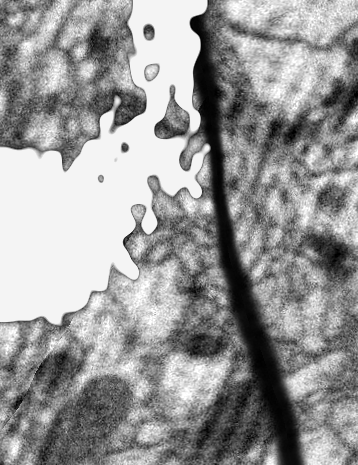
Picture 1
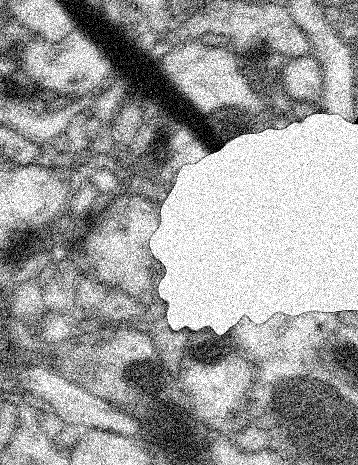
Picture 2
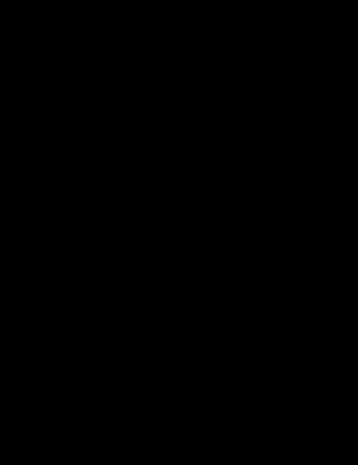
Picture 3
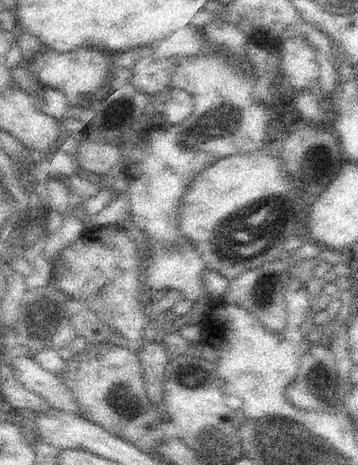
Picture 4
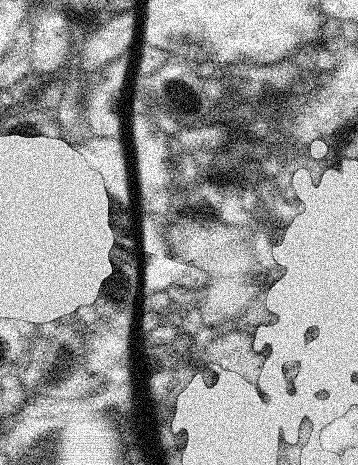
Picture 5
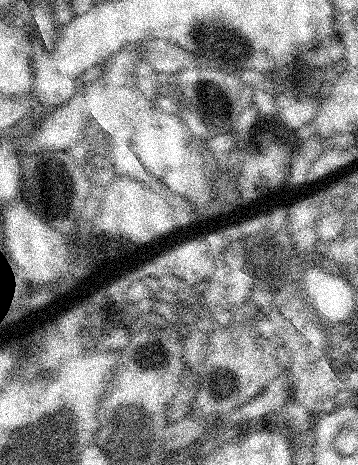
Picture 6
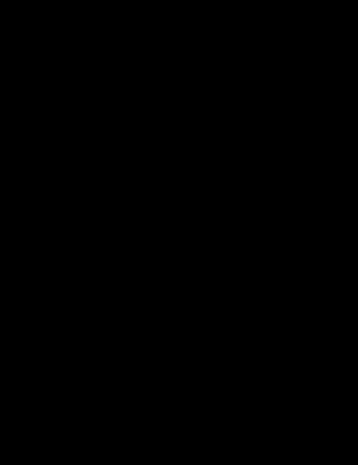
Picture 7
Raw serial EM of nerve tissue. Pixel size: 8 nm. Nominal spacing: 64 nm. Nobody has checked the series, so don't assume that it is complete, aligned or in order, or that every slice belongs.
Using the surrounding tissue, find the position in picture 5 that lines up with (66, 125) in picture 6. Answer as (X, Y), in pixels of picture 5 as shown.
(49, 91)

